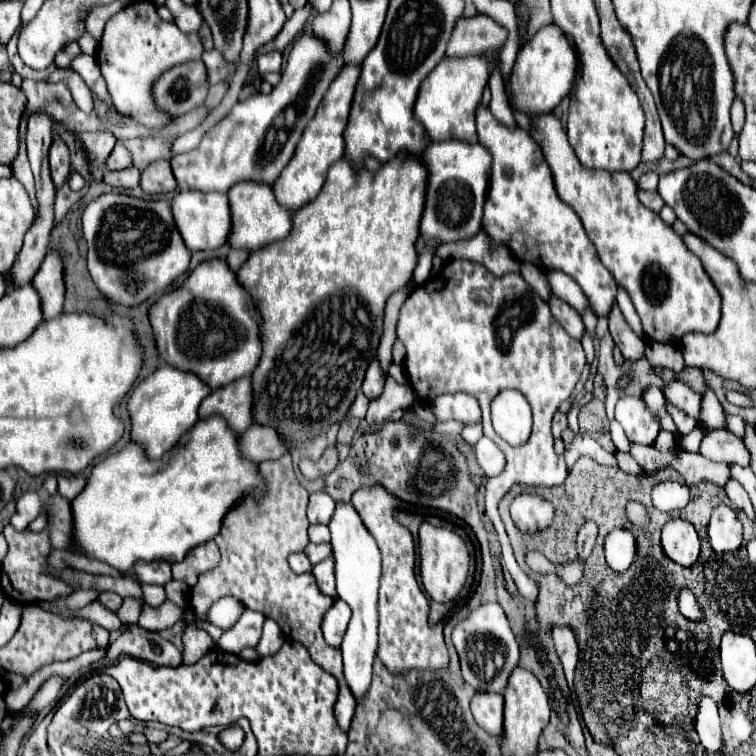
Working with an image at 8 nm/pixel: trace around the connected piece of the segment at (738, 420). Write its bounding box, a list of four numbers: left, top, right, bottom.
[724,413,744,439]

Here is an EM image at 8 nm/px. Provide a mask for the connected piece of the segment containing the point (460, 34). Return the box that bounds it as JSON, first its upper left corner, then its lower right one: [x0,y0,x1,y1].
[446,15,506,57]

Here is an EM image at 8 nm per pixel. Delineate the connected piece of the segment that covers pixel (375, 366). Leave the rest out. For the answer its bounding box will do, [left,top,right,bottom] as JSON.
[362,357,384,399]

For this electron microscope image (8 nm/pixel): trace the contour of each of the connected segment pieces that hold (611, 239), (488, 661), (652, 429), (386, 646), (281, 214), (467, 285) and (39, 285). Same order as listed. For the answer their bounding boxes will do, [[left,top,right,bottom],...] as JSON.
[[532,113,720,343],[452,603,520,693],[616,397,660,445],[352,485,448,675],[228,181,292,253],[396,259,586,601],[32,251,64,321]]

